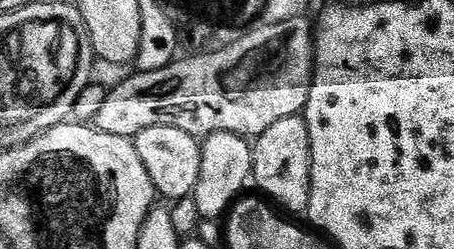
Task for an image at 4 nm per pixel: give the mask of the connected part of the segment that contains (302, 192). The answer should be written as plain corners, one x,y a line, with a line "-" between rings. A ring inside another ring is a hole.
302,114
285,117
274,125
269,125
269,129
265,129
265,133
254,140
251,169
253,183
264,191
262,194
268,200
274,201
284,212
306,212
311,196
311,146
309,129

